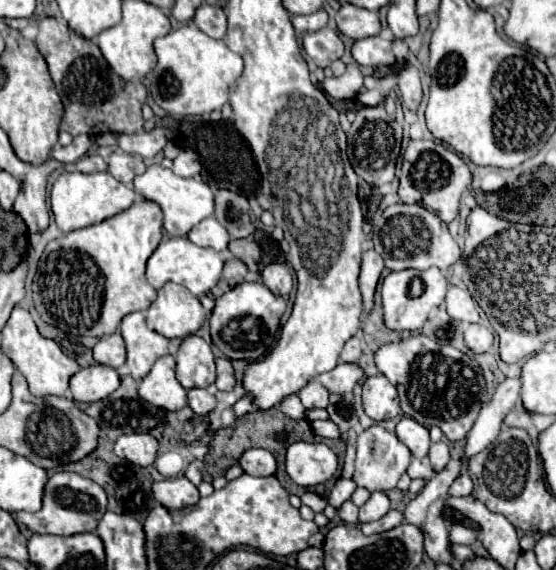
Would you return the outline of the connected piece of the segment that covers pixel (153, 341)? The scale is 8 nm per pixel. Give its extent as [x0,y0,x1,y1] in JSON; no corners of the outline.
[119,313,169,381]

